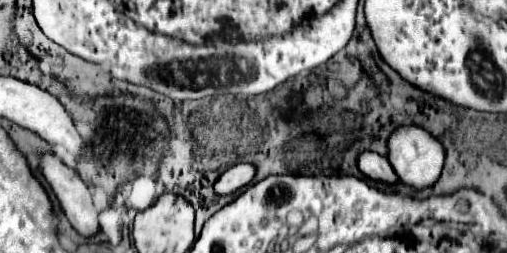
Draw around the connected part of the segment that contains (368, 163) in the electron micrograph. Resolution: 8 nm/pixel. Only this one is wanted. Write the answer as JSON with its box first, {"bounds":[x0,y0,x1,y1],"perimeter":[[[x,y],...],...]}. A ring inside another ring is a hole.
{"bounds":[358,154,400,184],"perimeter":[[[362,154],[358,168],[364,176],[368,176],[370,180],[382,182],[382,184],[396,184],[400,182],[400,178],[394,174],[392,164],[388,162],[388,158],[380,156],[380,154]]]}

